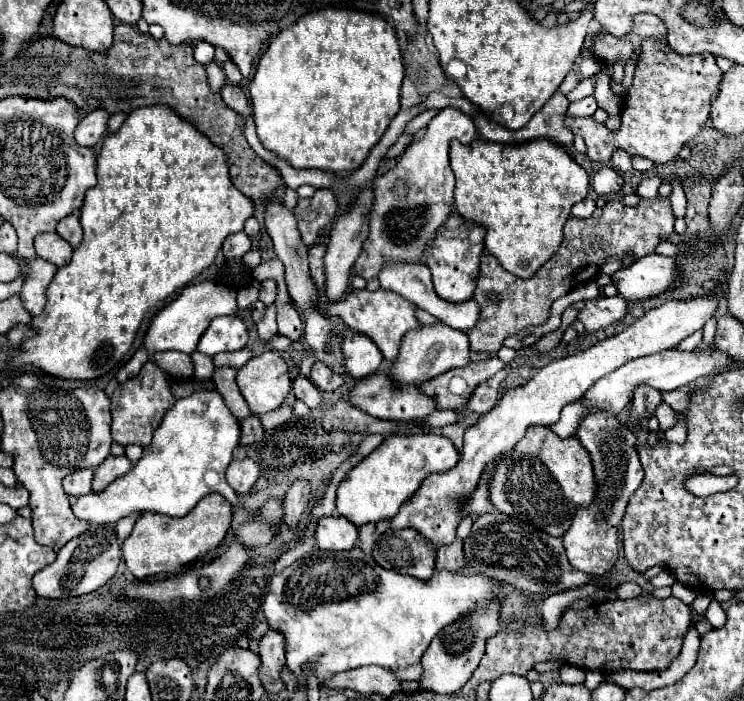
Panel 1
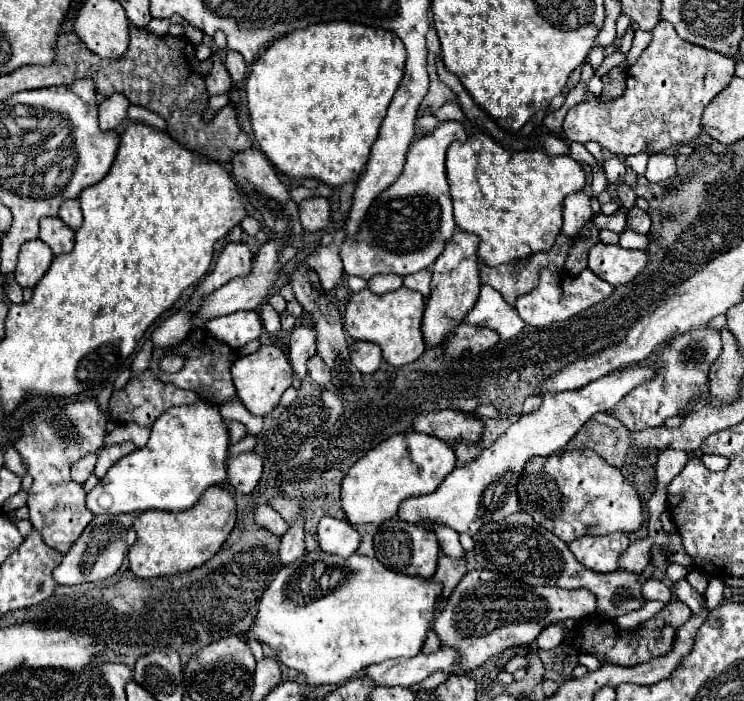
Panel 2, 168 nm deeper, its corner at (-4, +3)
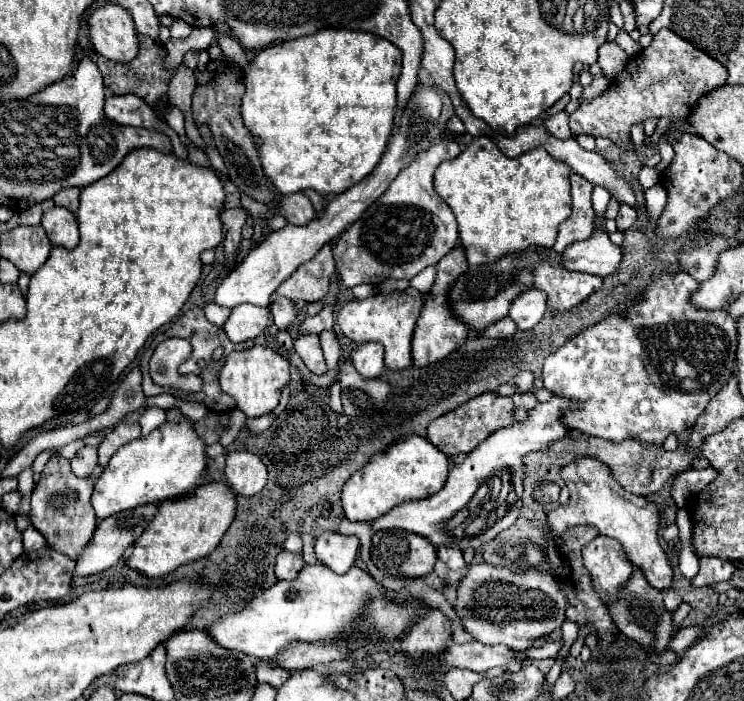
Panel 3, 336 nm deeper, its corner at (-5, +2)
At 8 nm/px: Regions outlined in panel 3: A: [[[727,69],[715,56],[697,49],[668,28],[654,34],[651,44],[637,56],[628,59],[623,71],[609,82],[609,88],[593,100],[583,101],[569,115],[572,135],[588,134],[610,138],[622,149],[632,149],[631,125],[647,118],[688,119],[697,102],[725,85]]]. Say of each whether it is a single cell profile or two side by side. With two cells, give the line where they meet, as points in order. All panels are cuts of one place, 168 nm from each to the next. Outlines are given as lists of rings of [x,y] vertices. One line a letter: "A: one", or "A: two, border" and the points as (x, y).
A: one

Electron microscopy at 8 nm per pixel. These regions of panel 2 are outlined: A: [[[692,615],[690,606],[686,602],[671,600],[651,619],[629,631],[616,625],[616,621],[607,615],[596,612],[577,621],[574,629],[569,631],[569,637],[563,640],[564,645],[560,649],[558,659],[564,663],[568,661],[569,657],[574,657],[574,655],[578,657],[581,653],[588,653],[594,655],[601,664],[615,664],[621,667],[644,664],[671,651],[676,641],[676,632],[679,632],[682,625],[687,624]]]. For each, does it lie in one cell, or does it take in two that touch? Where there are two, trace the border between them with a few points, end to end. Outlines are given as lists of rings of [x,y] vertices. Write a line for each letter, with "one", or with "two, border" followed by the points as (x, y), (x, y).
A: one

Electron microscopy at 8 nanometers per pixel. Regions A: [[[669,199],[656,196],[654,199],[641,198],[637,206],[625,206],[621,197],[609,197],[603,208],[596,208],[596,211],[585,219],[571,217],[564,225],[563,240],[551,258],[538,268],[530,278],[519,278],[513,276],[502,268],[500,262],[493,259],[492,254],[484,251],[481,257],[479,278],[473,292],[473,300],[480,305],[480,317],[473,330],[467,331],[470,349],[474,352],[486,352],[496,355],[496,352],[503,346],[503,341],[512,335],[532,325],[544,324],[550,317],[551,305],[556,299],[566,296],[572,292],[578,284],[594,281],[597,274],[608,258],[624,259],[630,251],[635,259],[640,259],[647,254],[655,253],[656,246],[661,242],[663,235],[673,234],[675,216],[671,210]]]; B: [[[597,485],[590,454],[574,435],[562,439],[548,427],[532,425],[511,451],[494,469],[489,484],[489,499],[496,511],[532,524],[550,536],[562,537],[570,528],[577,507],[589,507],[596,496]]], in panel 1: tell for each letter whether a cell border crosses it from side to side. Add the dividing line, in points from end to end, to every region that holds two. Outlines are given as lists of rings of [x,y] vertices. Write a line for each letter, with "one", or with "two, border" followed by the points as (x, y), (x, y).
A: one
B: one

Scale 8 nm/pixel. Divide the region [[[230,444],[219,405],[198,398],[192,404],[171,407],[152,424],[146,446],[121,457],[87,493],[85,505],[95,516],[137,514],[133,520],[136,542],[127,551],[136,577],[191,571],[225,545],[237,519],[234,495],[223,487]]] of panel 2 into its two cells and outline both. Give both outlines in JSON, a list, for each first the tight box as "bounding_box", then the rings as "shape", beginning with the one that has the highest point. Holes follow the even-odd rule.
[{"bounding_box":[85,398,230,516],"shape":[[[198,398],[192,404],[182,405],[177,407],[171,407],[167,411],[164,411],[164,414],[158,417],[158,420],[152,424],[150,431],[150,438],[146,446],[142,449],[135,449],[134,452],[127,455],[127,457],[121,457],[120,461],[114,463],[108,472],[106,473],[103,479],[100,479],[99,483],[86,495],[85,505],[89,511],[95,516],[98,515],[108,515],[116,516],[120,514],[133,514],[134,512],[139,515],[144,512],[169,512],[169,513],[178,513],[184,512],[188,509],[192,509],[193,505],[196,505],[196,502],[200,499],[202,493],[213,486],[223,486],[227,481],[227,461],[229,458],[229,448],[230,448],[230,435],[229,429],[226,425],[225,420],[222,418],[220,413],[220,406],[213,403],[207,403],[202,399]]]},{"bounding_box":[127,486,236,579],"shape":[[[213,486],[202,493],[196,505],[184,512],[144,512],[133,520],[136,542],[127,551],[127,560],[136,577],[149,579],[191,571],[212,559],[234,530],[236,509],[234,495],[223,486]]]}]

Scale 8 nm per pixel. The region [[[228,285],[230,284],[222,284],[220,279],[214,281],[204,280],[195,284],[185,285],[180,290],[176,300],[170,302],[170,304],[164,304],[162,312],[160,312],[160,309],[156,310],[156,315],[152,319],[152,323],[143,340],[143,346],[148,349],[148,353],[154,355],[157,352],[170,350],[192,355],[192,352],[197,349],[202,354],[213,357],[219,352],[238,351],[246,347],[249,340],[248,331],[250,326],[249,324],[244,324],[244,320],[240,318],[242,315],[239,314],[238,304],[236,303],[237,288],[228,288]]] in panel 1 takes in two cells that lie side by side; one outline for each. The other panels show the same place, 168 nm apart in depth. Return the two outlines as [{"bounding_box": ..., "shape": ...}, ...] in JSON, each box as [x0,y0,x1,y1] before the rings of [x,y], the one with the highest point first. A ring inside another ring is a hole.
[{"bounding_box":[143,279,239,355],"shape":[[[220,279],[185,285],[176,300],[170,304],[164,304],[162,312],[160,309],[156,310],[156,315],[143,340],[143,346],[148,349],[148,353],[154,355],[157,352],[170,350],[192,355],[192,352],[197,349],[200,337],[210,325],[210,321],[216,317],[239,314],[236,303],[237,288],[228,288],[228,285],[230,284],[222,284]]]},{"bounding_box":[197,316,250,357],"shape":[[[221,316],[210,321],[210,325],[198,341],[197,350],[213,357],[219,352],[238,351],[246,347],[250,326],[244,324],[241,316]]]}]

